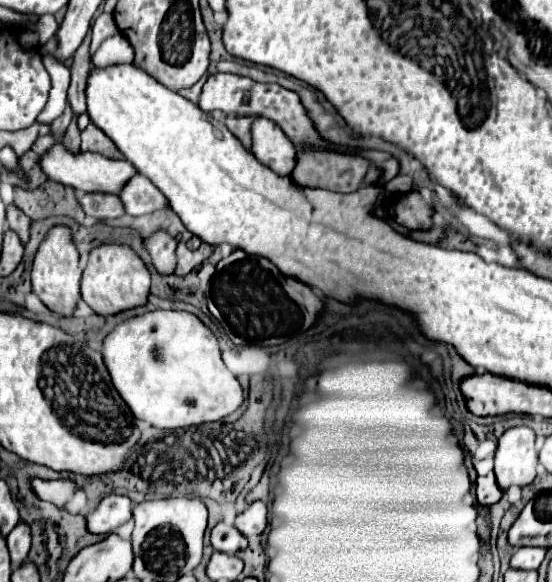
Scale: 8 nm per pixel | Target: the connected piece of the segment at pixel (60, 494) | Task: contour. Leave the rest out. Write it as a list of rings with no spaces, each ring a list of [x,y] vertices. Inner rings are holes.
[[[34,479],[32,481],[34,493],[44,499],[54,503],[60,509],[66,509],[66,503],[74,497],[74,493],[80,489],[74,479],[54,479],[54,481],[42,481]]]

